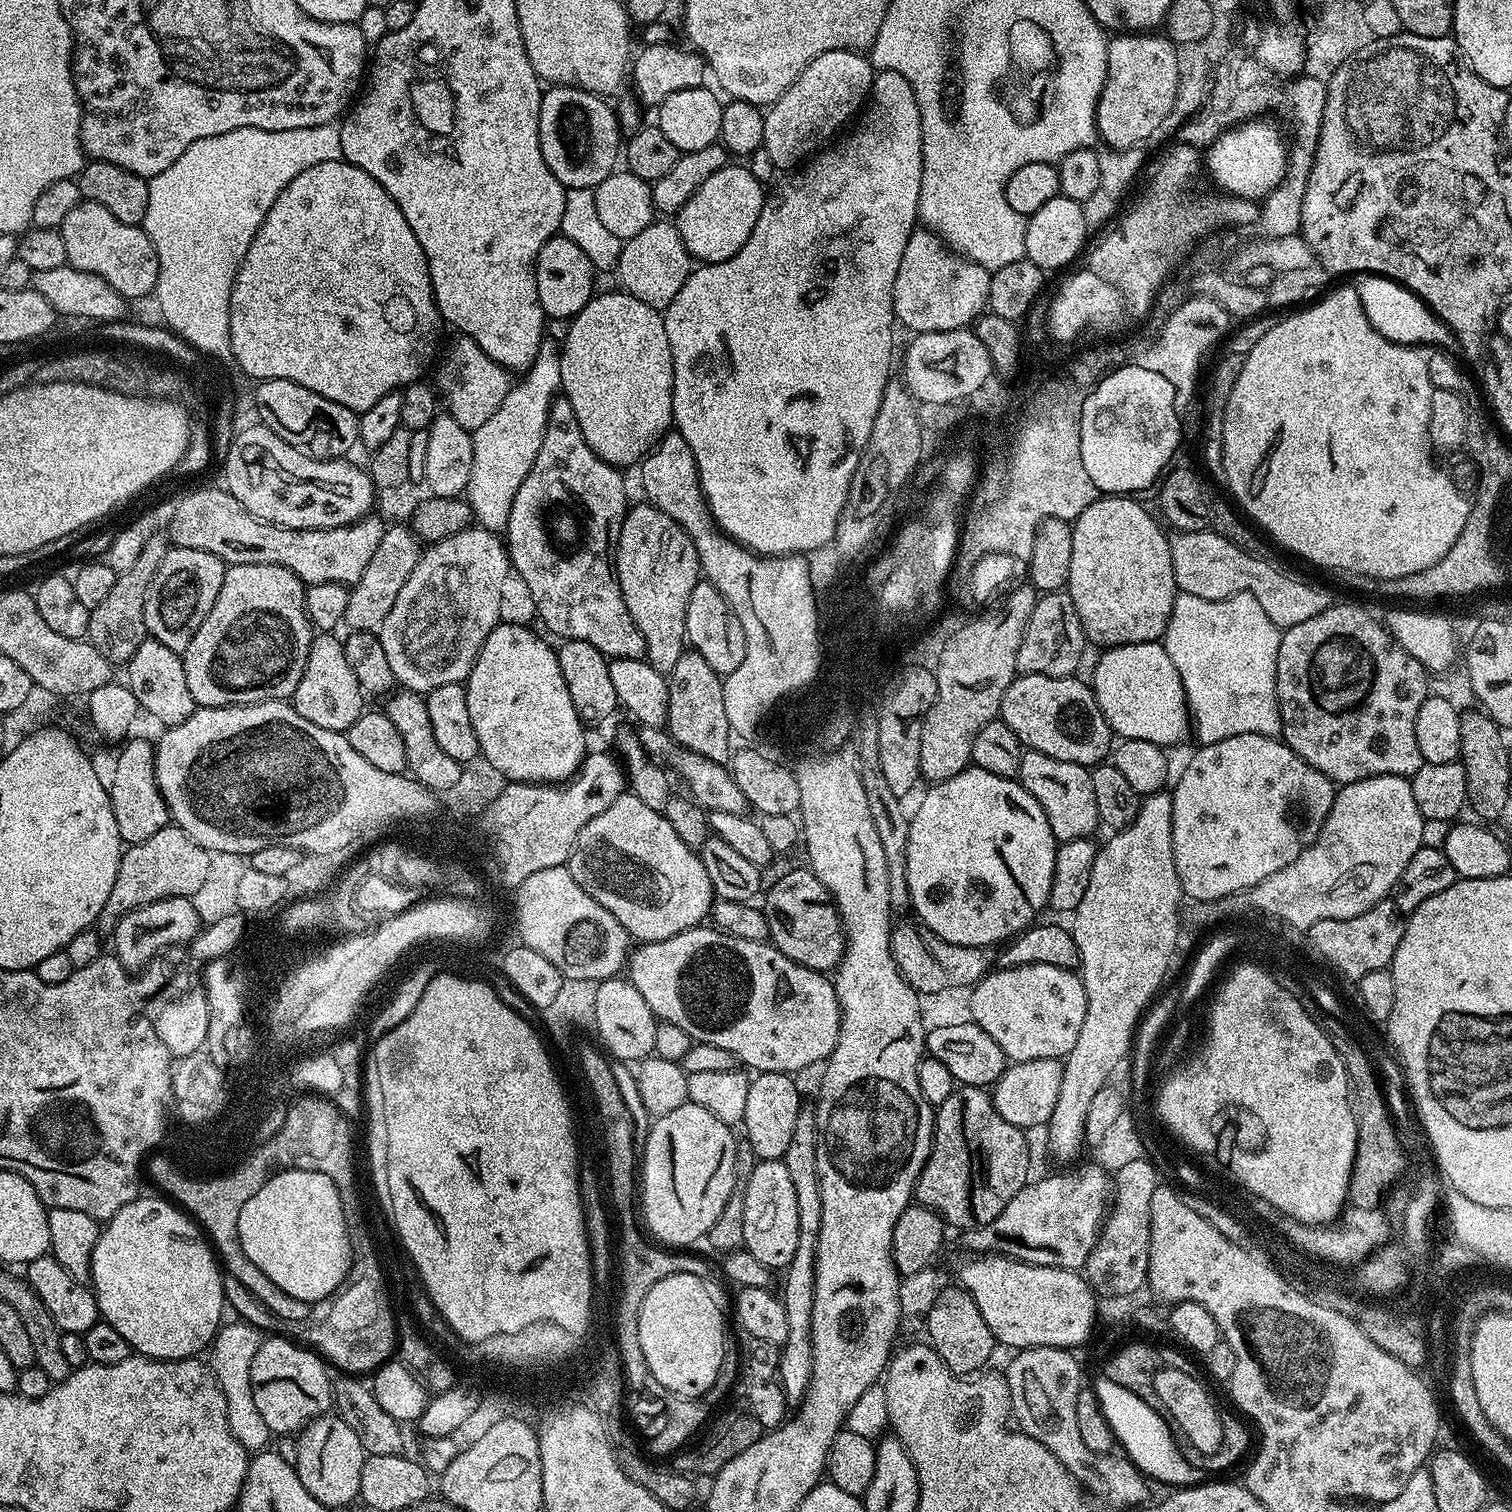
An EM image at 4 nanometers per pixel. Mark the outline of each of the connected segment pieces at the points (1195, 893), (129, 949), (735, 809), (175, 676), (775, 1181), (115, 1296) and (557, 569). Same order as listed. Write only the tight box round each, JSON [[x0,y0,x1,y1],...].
[[1170,734,1338,902],[110,896,202,969],[638,727,750,815],[126,638,198,726],[743,1161,798,1270],[90,1196,226,1360],[506,398,646,660]]

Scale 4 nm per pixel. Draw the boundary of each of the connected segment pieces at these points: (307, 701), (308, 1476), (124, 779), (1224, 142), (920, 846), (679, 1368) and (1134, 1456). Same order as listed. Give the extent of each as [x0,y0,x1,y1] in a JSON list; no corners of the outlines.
[[290,634,365,733],[294,1414,366,1510],[106,740,170,845],[1206,118,1290,201],[906,766,1058,948],[638,1270,726,1398],[1092,1374,1204,1488]]

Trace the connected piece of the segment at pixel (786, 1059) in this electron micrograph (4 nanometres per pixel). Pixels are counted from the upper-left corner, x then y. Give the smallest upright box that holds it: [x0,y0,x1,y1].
[626,926,841,1074]

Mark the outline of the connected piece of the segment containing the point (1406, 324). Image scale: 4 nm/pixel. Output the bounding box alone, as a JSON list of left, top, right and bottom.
[1354,273,1457,350]

